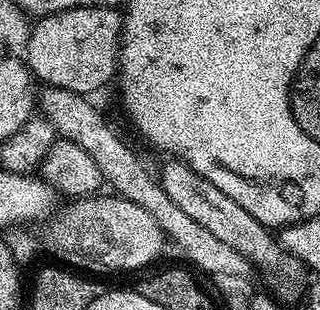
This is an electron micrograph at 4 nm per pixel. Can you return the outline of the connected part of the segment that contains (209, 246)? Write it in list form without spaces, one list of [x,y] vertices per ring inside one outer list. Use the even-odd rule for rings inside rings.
[[[47,87],[44,92],[44,95],[43,92],[41,95],[41,115],[54,125],[56,136],[81,145],[81,149],[85,149],[89,157],[93,157],[97,169],[101,169],[104,184],[114,194],[141,205],[145,213],[151,214],[153,221],[161,225],[164,236],[170,242],[172,239],[183,250],[184,257],[188,259],[186,262],[192,268],[200,267],[208,277],[221,273],[242,277],[252,274],[251,260],[237,253],[237,249],[225,245],[225,241],[217,241],[217,237],[213,237],[209,229],[205,229],[200,223],[193,221],[193,217],[188,217],[182,209],[177,209],[177,205],[173,205],[173,200],[169,193],[165,193],[158,178],[152,172],[151,175],[147,172],[147,167],[139,160],[138,153],[107,124],[106,117],[91,104],[92,100],[88,96],[56,87]]]

